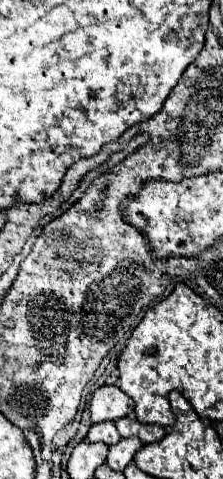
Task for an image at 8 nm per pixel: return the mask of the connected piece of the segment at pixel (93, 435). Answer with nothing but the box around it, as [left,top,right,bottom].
[88,421,120,445]

